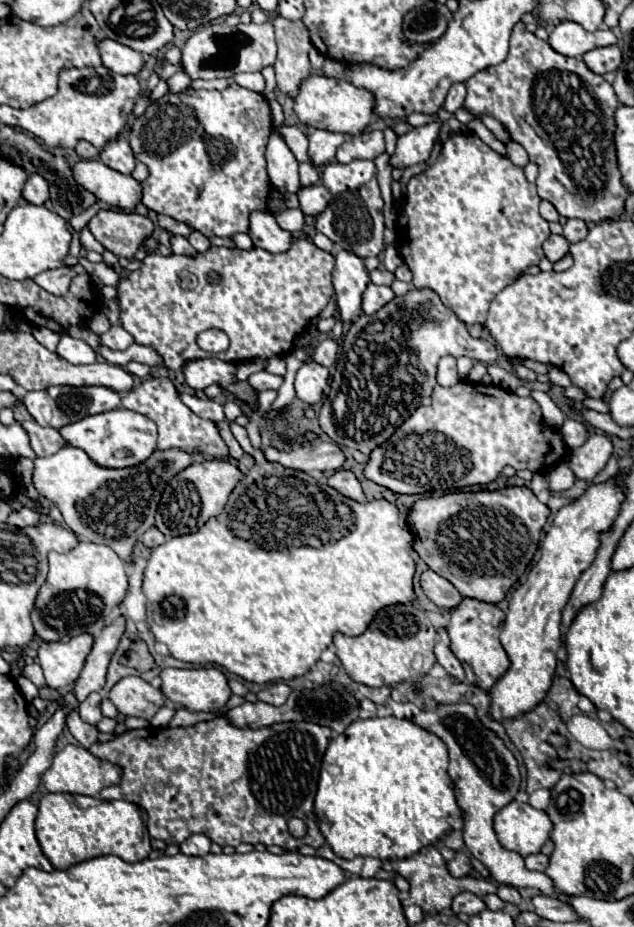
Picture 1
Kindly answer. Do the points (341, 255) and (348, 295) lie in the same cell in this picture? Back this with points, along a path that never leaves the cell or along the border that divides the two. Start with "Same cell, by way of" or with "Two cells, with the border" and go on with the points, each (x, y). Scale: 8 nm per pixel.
Same cell, by way of (350, 295)

